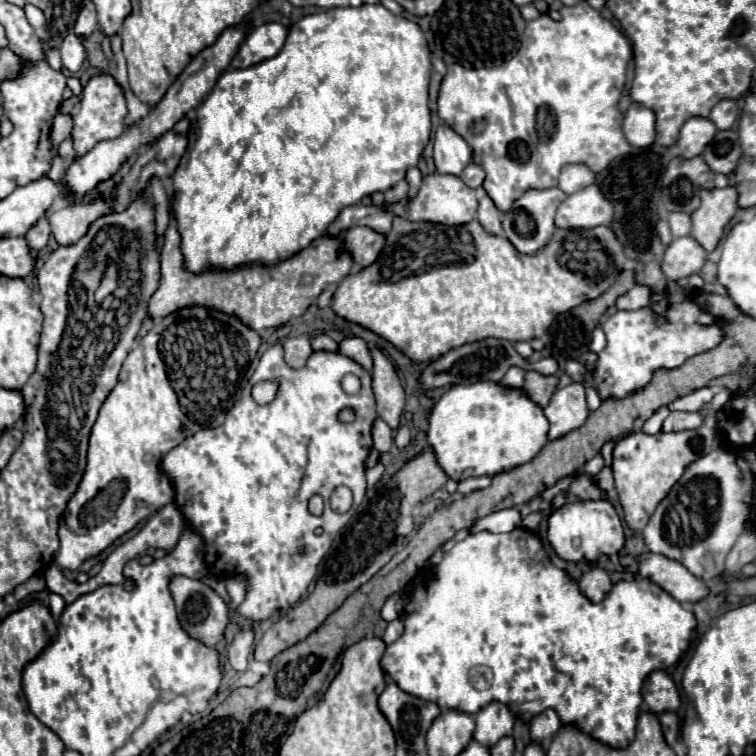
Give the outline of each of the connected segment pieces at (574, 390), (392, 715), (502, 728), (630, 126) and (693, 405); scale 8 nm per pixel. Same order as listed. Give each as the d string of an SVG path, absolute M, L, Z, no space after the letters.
M571 383L563 389L557 389L545 407L545 417L549 419L549 439L559 439L565 433L581 427L589 415L585 401L583 383Z
M389 683L379 695L379 709L391 723L397 745L411 753L421 753L425 749L425 733L433 719L439 715L437 703L413 697Z
M493 701L475 713L475 721L477 721L477 727L475 727L473 739L483 743L485 747L493 747L501 737L507 737L513 733L515 715L509 711L507 705Z
M631 103L625 121L623 133L633 147L649 147L655 141L655 113L639 103Z
M701 387L701 389L691 391L685 397L675 399L673 403L669 403L669 409L671 411L699 411L711 399L713 399L713 387Z

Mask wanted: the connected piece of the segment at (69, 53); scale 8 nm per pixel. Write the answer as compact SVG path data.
M69 33L63 43L61 43L61 61L63 65L71 71L71 73L77 73L79 67L83 65L87 53L83 49L83 43L81 39L75 35L75 33Z

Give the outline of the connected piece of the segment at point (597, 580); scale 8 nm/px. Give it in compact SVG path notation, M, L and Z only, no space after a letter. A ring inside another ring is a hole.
M589 569L587 573L583 573L581 581L579 581L579 589L585 597L589 597L593 603L599 603L607 597L607 593L611 591L611 579L607 575L605 569Z

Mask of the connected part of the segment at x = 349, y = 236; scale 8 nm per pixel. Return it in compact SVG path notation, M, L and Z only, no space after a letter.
M351 227L343 235L343 249L349 251L361 267L369 267L379 257L383 245L385 235L373 231L371 227Z

